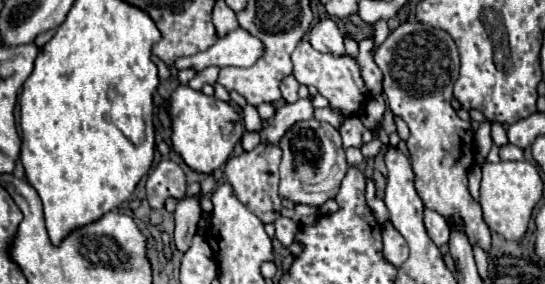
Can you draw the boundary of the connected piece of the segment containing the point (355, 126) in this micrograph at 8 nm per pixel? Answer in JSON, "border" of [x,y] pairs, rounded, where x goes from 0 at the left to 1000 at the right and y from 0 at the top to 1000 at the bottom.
{"border":[[[650,408],[650,415],[639,415],[628,444],[624,444],[624,479],[628,479],[628,514],[631,514],[631,528],[635,521],[642,521],[642,514],[653,514],[653,521],[661,521],[664,514],[664,465],[668,465],[672,451],[668,451],[668,437]]]}

